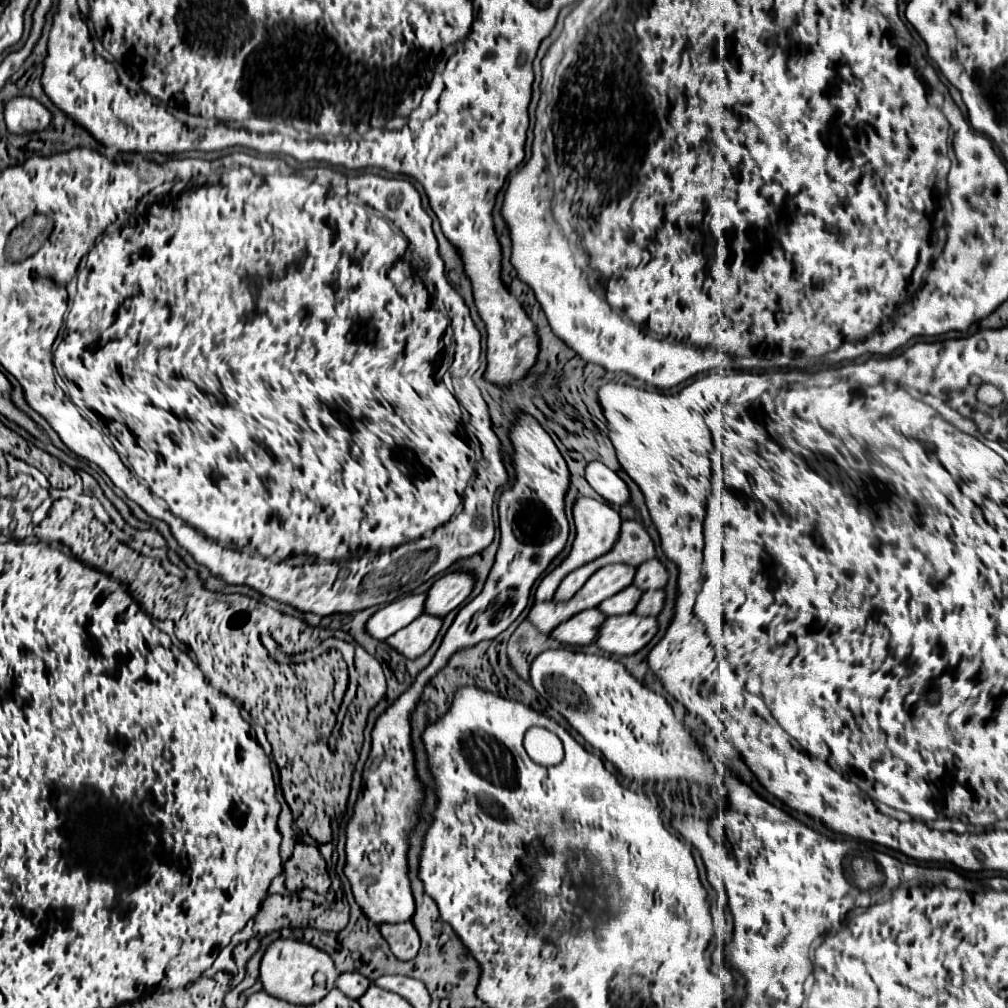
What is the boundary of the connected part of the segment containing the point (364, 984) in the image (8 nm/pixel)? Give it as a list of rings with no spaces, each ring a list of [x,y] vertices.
[[[341,973],[337,977],[337,989],[341,989],[347,997],[353,997],[353,999],[359,999],[367,989],[369,989],[371,981],[359,973]]]

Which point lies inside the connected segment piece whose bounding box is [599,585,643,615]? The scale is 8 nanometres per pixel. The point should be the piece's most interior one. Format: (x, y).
(623, 603)

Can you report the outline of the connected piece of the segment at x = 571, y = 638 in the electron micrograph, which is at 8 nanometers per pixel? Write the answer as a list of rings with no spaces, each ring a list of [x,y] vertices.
[[[599,609],[581,611],[579,615],[561,623],[561,627],[555,627],[555,631],[551,631],[551,637],[567,645],[589,645],[595,641],[603,621],[605,615]]]

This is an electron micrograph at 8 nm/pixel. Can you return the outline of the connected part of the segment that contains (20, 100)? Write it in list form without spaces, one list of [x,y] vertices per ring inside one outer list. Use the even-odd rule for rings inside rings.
[[[13,97],[5,103],[5,125],[9,133],[39,133],[51,121],[51,113],[31,97]]]

